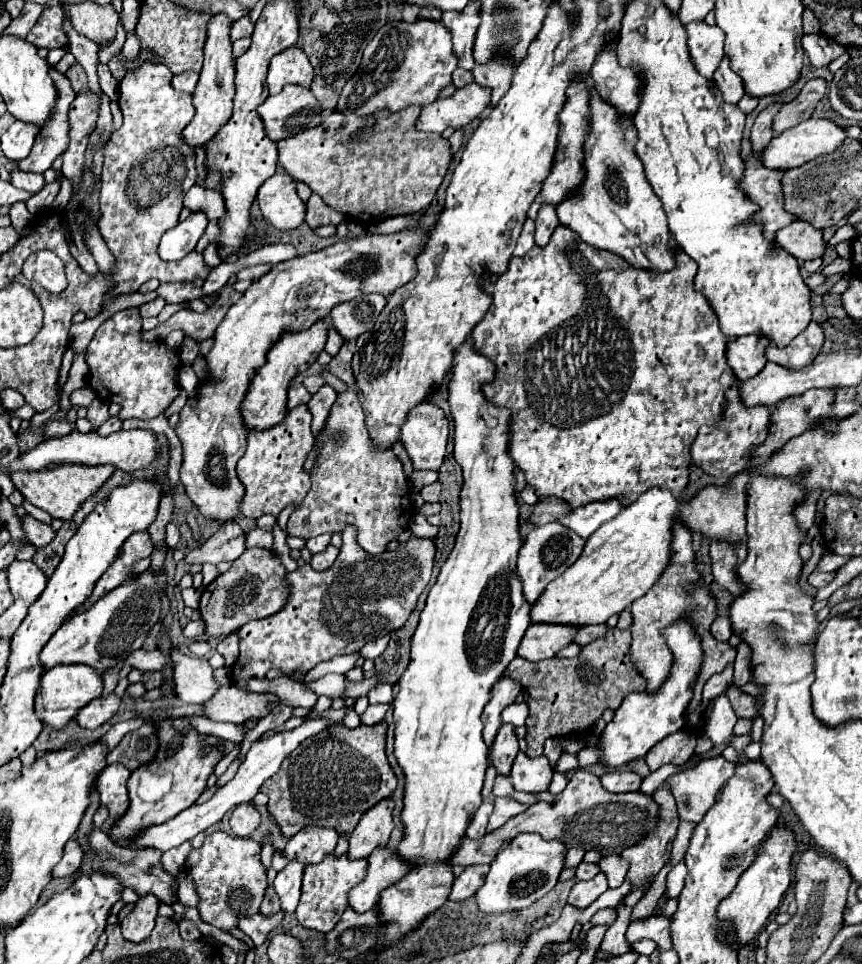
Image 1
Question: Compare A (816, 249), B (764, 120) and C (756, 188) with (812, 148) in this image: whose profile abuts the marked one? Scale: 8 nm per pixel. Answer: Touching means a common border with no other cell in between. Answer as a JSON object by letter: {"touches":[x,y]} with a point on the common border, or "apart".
{"A":"apart","B":{"touches":[768,144]},"C":{"touches":[768,167]}}

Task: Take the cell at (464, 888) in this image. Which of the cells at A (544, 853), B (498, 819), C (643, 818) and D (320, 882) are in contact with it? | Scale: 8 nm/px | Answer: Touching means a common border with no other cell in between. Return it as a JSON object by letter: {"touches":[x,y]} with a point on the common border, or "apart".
{"A":{"touches":[483,881]},"B":"apart","C":{"touches":[477,864]},"D":"apart"}

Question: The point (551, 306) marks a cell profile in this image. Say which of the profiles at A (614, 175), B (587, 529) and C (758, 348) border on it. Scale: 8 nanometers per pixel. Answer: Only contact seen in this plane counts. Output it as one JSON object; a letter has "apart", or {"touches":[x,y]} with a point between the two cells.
{"A":{"touches":[619,255]},"B":{"touches":[600,500]},"C":{"touches":[729,363]}}

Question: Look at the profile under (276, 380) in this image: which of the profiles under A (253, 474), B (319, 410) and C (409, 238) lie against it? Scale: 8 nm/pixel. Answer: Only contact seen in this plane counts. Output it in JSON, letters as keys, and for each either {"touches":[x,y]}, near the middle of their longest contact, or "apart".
{"A":{"touches":[270,427]},"B":"apart","C":{"touches":[264,363]}}

